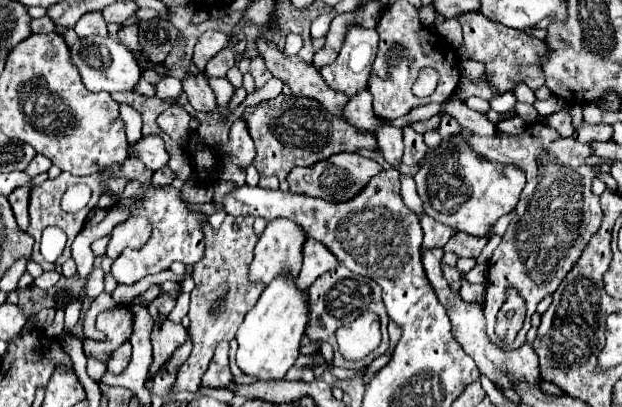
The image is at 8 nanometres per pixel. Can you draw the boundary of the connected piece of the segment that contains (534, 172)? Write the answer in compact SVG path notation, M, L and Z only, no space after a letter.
M533 122L517 136L501 134L499 130L491 136L473 134L469 140L469 148L487 160L515 164L527 174L527 184L521 192L517 214L489 260L485 286L487 290L483 302L489 338L504 349L511 350L515 348L511 348L511 344L503 343L495 334L493 302L503 304L507 290L515 288L525 300L525 324L517 336L529 330L529 320L537 308L537 302L557 290L561 280L575 266L589 238L599 230L601 204L599 196L591 192L591 182L597 178L599 166L585 164L585 158L593 154L593 148L589 144L579 144L573 138L563 138L555 128L545 122Z

